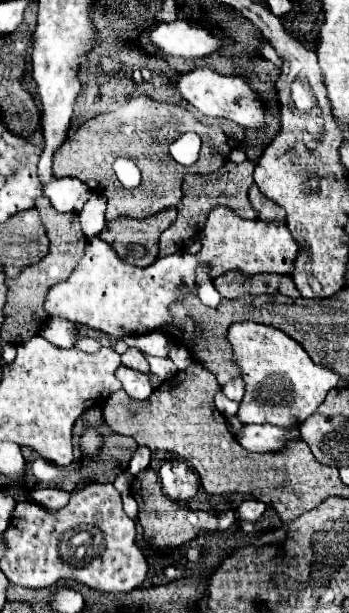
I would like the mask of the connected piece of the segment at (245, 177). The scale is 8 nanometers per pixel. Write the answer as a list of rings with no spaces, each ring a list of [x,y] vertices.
[[[228,161],[220,171],[224,173],[210,173],[210,175],[186,175],[184,177],[184,185],[182,185],[182,199],[178,203],[178,219],[176,223],[166,229],[160,237],[160,259],[166,257],[166,255],[172,255],[176,251],[182,251],[184,247],[184,239],[188,237],[194,237],[200,233],[200,229],[204,227],[206,223],[206,217],[210,213],[210,209],[214,205],[226,205],[234,211],[240,211],[240,215],[244,219],[256,219],[256,209],[250,205],[250,199],[248,199],[248,189],[254,185],[254,161],[244,161],[240,165],[234,165]]]

